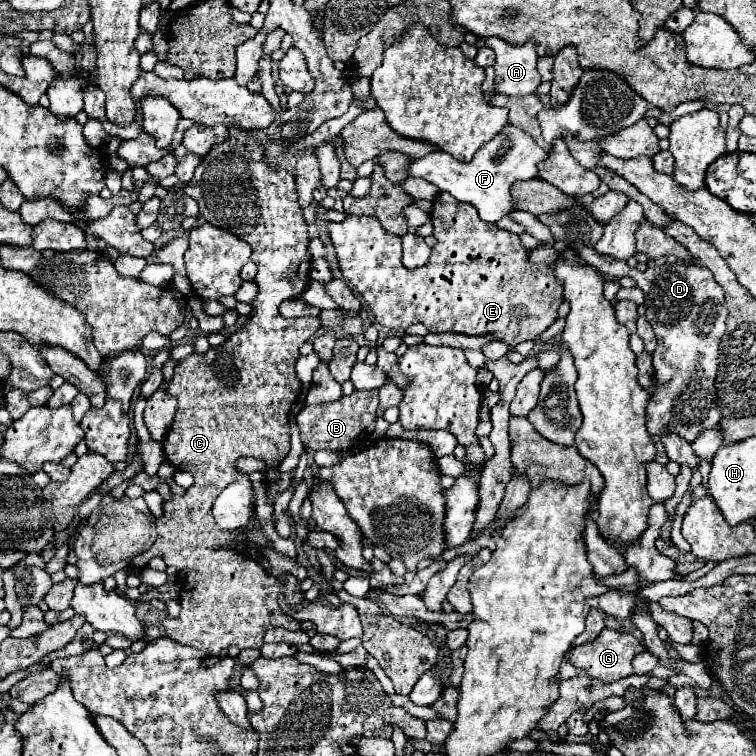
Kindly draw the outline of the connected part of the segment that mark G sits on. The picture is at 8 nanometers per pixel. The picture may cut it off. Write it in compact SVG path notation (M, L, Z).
M605 627L595 641L575 647L569 661L587 671L593 679L617 681L633 675L631 661L643 651L645 647L631 633Z

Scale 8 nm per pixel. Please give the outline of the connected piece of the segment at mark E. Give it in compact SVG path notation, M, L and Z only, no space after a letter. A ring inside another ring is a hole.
M439 193L433 201L431 221L435 227L437 245L431 249L429 263L419 269L405 269L401 265L399 237L385 233L379 221L373 217L347 217L343 223L327 223L331 241L339 255L339 267L343 277L359 291L359 295L371 307L375 321L387 329L405 329L413 323L423 323L429 331L453 331L463 335L493 335L507 345L537 339L557 319L557 309L563 301L563 285L553 273L551 265L529 263L529 251L521 245L521 237L499 229L497 225L485 225L479 221L473 207L459 203L449 193Z

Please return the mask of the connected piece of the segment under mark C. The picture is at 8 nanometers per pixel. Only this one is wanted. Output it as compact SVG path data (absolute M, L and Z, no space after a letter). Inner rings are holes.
M235 123L229 127L229 137L223 143L213 145L213 149L201 159L201 165L195 169L195 177L191 183L185 185L185 193L195 197L195 201L201 207L201 217L225 231L241 229L241 225L247 225L247 231L241 237L251 245L251 261L257 265L257 297L249 303L253 307L249 321L243 327L237 327L237 331L227 337L227 341L219 347L209 349L203 355L191 353L183 361L177 363L173 381L167 387L167 393L177 399L177 413L173 419L173 425L163 441L163 449L167 455L167 461L179 469L189 471L195 477L195 485L185 491L185 495L173 495L171 501L165 501L165 515L155 521L157 525L157 541L153 547L141 555L137 555L131 561L131 567L145 567L149 559L163 555L167 565L175 565L179 569L187 569L187 581L181 589L181 615L177 619L163 619L161 629L163 635L181 643L189 645L193 649L219 653L223 647L237 645L239 649L261 649L263 647L263 635L271 627L285 627L289 631L299 629L299 621L287 617L281 613L281 607L277 603L277 597L281 589L285 589L285 599L289 605L297 605L303 597L303 591L295 591L299 587L299 581L293 575L273 577L269 575L257 561L239 555L237 551L231 551L231 539L235 533L229 533L225 529L219 529L213 521L211 507L221 489L225 489L229 483L233 483L233 477L239 475L235 461L239 457L257 457L267 463L267 485L275 479L279 473L277 467L283 461L283 457L291 449L291 429L289 429L289 411L291 405L297 401L301 391L301 381L295 375L295 361L299 359L299 349L305 341L309 341L319 329L321 319L319 317L301 317L301 319L283 319L279 315L279 305L283 299L299 297L307 283L309 283L309 267L311 267L311 255L307 253L307 245L311 241L307 233L307 223L303 219L303 209L297 203L297 191L295 191L295 177L285 167L271 167L265 163L265 147L251 135L251 131L239 129Z

